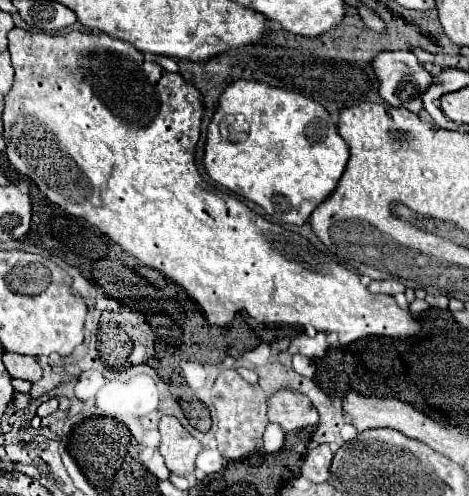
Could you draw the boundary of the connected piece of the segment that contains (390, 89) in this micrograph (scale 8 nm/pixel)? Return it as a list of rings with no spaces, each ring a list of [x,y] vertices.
[[[385,51],[373,57],[371,67],[379,81],[379,95],[393,107],[421,113],[421,93],[431,81],[431,73],[411,51]]]

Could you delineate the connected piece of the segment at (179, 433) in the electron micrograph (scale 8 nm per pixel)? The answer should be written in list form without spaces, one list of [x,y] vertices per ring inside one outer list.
[[[161,417],[161,455],[173,475],[189,475],[193,471],[193,461],[201,451],[201,443],[189,435],[187,429],[175,417]]]

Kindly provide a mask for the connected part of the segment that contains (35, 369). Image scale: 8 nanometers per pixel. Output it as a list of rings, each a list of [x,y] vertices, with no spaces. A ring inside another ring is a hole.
[[[6,351],[3,353],[2,360],[11,377],[25,379],[25,381],[31,381],[31,383],[41,379],[41,367],[39,367],[35,357]]]

